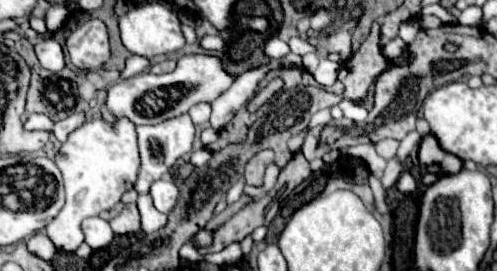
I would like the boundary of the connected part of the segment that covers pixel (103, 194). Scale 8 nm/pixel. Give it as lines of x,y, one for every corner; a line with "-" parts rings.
123,118
115,124
99,120
89,120
79,130
71,132
67,142
55,156
55,164
63,174
67,202
61,212
47,224
45,232
63,252
75,252
81,244
81,222
87,216
97,216
103,210
109,210
119,202
121,194
133,188
139,172
139,150
135,126

